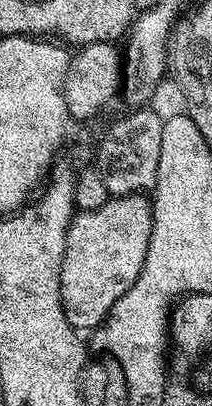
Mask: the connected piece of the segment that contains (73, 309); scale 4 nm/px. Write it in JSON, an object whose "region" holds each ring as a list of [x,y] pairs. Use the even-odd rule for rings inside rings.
{"region":[[[144,195],[110,197],[102,209],[80,211],[66,233],[66,253],[62,257],[60,300],[66,321],[81,333],[99,328],[114,301],[138,281],[152,236],[152,205]]]}

